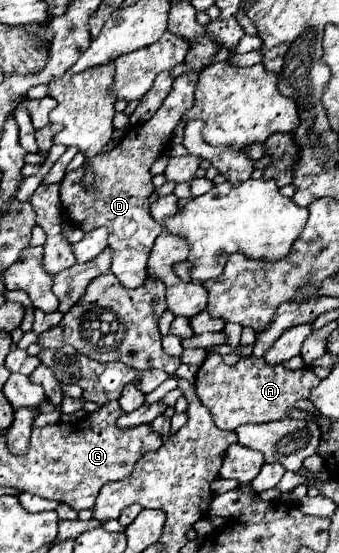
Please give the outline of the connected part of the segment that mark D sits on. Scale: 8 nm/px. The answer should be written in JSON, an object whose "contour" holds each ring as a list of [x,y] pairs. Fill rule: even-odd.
{"contour":[[[184,73],[174,81],[174,87],[170,95],[164,99],[164,103],[158,109],[158,113],[148,119],[146,123],[132,125],[122,141],[112,149],[96,155],[92,159],[92,171],[98,179],[96,183],[96,195],[88,195],[88,191],[82,189],[82,169],[68,173],[60,185],[60,197],[64,205],[64,213],[74,221],[76,227],[90,231],[96,227],[108,227],[108,247],[112,247],[112,267],[110,271],[118,277],[118,281],[128,287],[136,289],[146,279],[146,261],[152,251],[154,239],[162,233],[162,227],[152,219],[148,209],[148,197],[154,193],[150,165],[170,147],[170,137],[182,115],[192,109],[194,105],[194,85],[198,75],[196,73]]]}

